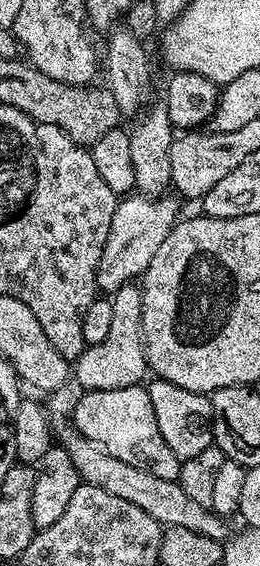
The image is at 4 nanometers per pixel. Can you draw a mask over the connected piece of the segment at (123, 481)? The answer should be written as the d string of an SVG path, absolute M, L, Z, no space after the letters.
M67 426L64 430L61 447L69 454L73 466L77 466L82 483L97 486L125 502L133 502L133 506L145 510L145 514L149 514L149 518L153 518L160 526L193 530L197 534L205 534L205 538L220 542L228 539L229 531L223 525L226 524L224 517L216 516L206 504L193 502L193 498L181 490L178 480L157 478L149 474L149 470L137 470L137 466L129 466L129 462L120 462L113 458L113 454L101 450L97 442L89 442L89 438L85 438L74 426Z

